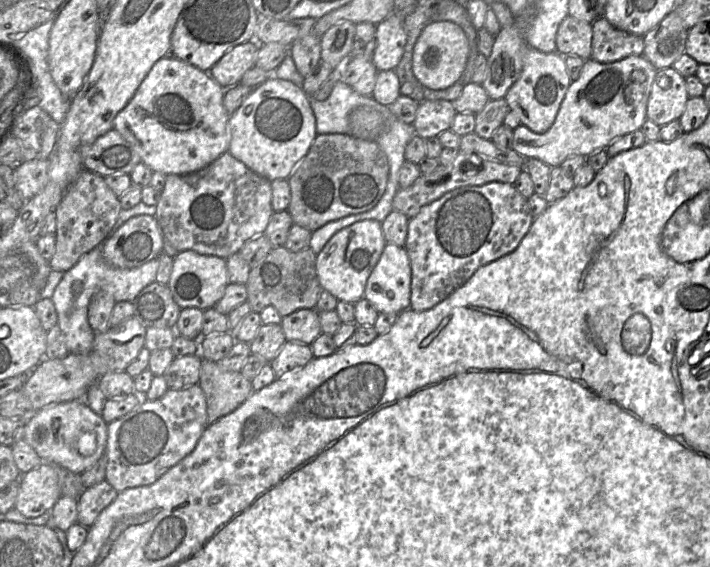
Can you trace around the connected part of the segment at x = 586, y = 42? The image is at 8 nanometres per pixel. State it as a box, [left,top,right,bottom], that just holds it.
[556,15,592,59]

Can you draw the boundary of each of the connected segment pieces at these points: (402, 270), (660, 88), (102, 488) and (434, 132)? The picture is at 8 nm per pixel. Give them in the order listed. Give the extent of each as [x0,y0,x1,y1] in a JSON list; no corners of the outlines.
[[364,243,411,314],[647,67,689,126],[77,480,116,528],[413,100,457,139]]

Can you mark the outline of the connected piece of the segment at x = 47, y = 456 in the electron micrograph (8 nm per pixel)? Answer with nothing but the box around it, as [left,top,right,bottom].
[23,400,107,474]

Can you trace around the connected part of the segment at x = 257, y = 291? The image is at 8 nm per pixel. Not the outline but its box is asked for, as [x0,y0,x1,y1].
[245,246,322,317]

